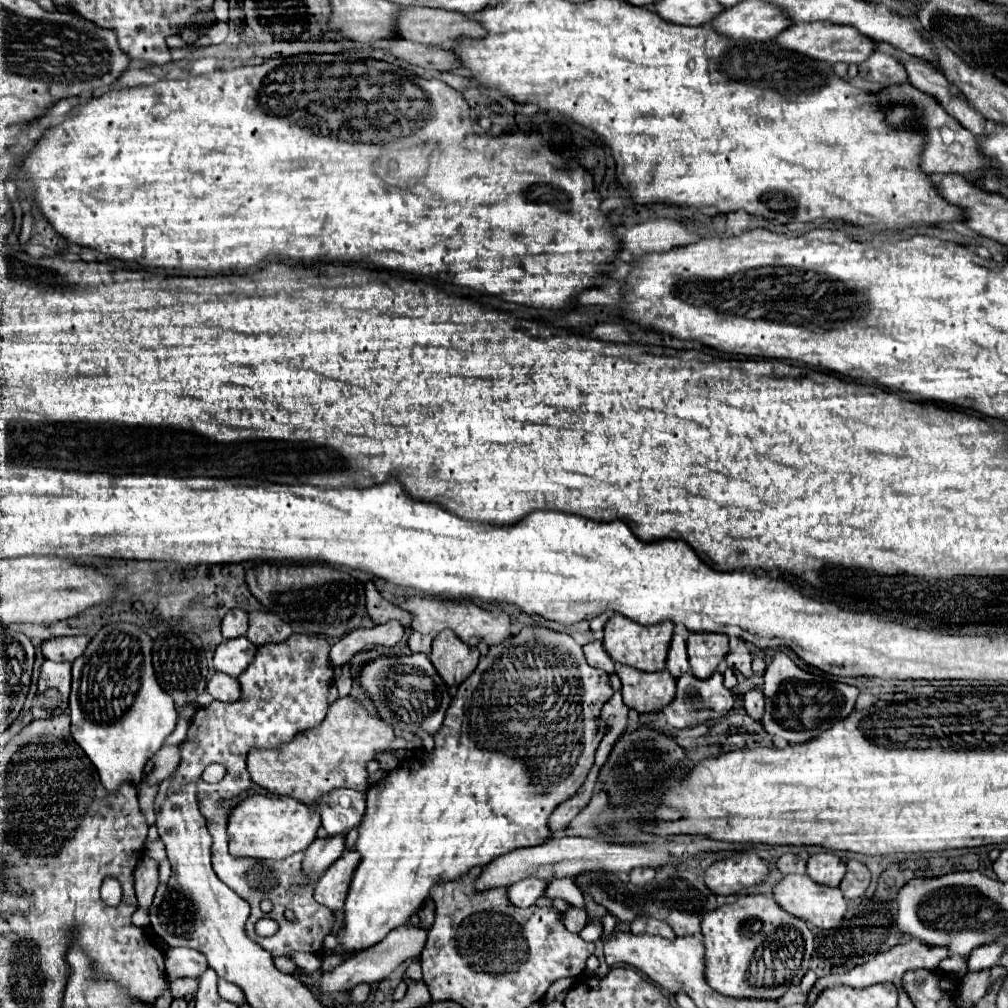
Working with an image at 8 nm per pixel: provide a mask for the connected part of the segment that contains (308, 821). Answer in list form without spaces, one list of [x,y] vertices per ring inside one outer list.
[[[256,793],[238,803],[228,817],[230,853],[236,857],[256,859],[286,859],[304,851],[320,827],[320,809],[316,805],[300,803],[290,795],[264,795]]]

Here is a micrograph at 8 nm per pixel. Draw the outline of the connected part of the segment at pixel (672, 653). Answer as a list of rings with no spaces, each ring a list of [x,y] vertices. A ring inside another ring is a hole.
[[[684,625],[674,627],[674,637],[670,643],[668,659],[666,659],[666,669],[672,677],[680,677],[690,669],[688,665],[688,655],[686,655],[686,639],[688,639],[688,629]]]

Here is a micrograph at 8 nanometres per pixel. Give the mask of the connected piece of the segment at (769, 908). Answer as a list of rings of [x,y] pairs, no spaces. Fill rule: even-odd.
[[[740,895],[734,903],[708,911],[700,927],[706,945],[706,981],[722,995],[780,997],[810,969],[812,931],[802,919],[778,907],[772,895]]]

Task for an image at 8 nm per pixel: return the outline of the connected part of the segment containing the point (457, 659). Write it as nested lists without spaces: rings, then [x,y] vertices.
[[[442,631],[434,637],[430,661],[450,687],[460,685],[476,669],[478,657],[478,649],[466,645],[452,631]]]

